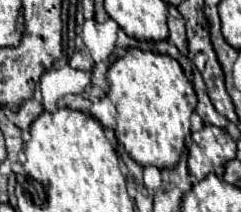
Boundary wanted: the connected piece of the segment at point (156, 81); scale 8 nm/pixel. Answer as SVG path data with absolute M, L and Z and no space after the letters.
M129 47L107 71L107 97L117 107L117 139L139 165L173 167L185 147L185 137L191 133L191 115L197 107L197 93L185 77L181 65L155 51Z

